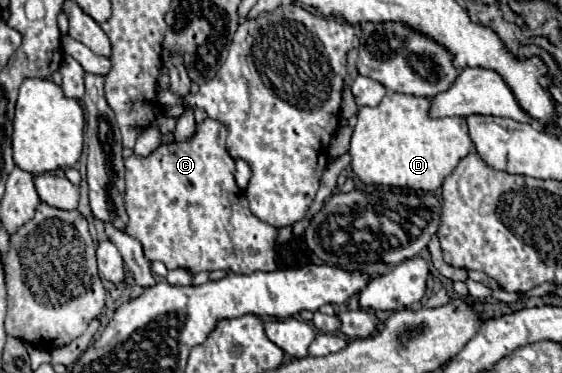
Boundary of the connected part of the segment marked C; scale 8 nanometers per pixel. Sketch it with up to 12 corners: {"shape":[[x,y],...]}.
{"shape":[[213,118],[125,160],[127,234],[169,270],[275,270]]}

